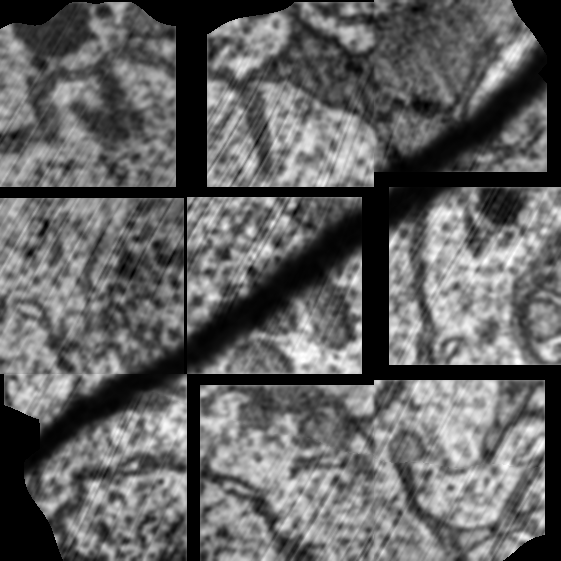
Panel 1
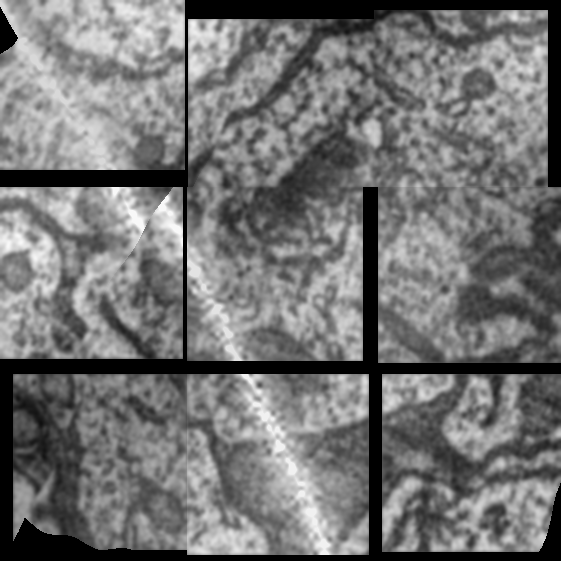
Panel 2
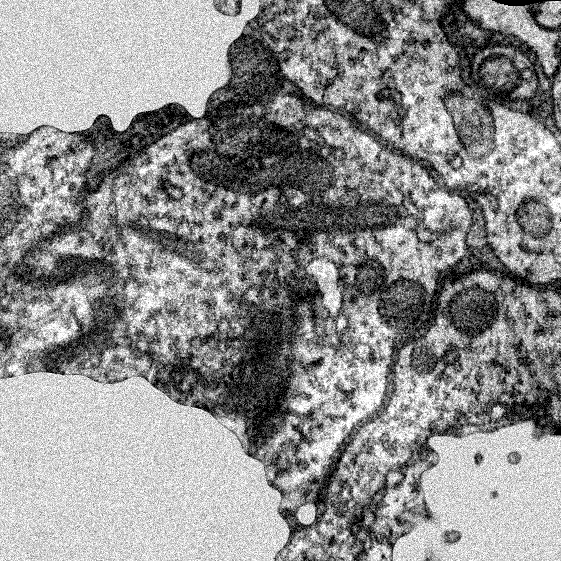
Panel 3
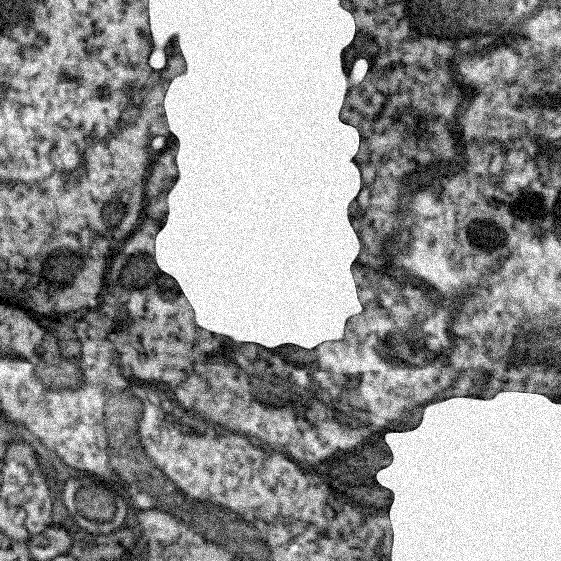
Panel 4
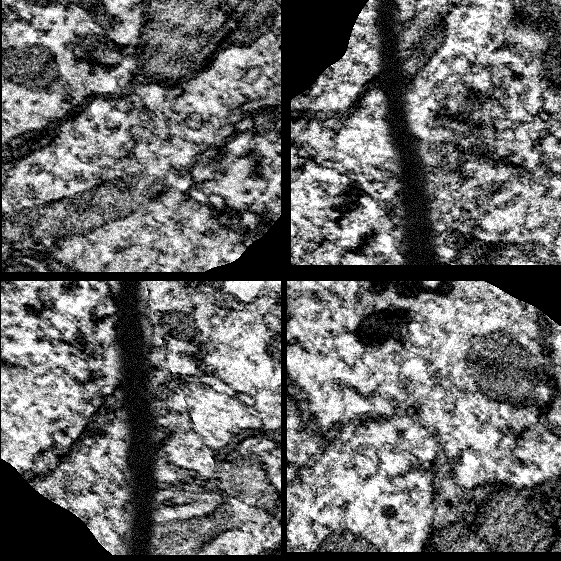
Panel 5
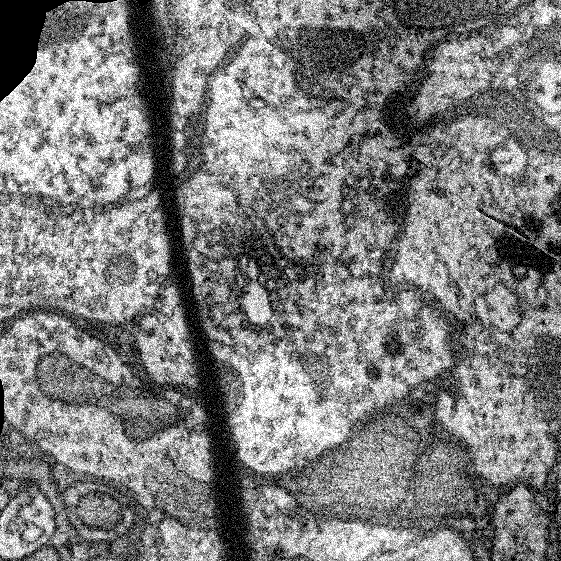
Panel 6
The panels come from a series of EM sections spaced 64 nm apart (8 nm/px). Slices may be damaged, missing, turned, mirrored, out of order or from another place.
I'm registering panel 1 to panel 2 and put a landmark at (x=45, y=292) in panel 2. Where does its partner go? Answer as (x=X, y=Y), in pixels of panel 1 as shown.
(x=398, y=410)

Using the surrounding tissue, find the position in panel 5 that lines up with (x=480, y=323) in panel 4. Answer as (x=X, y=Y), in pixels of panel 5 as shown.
(x=440, y=391)

